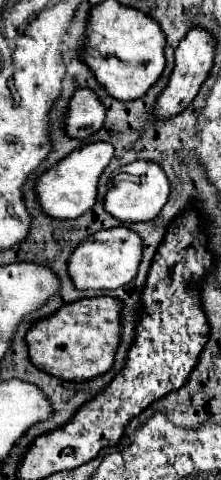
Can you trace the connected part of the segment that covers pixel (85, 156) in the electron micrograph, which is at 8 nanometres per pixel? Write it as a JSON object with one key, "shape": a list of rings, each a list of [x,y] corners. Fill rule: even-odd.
{"shape":[[[95,141],[87,143],[79,149],[75,149],[67,159],[57,163],[53,169],[43,173],[35,185],[37,197],[41,201],[41,207],[47,215],[57,217],[57,219],[75,219],[93,209],[97,201],[97,185],[99,177],[105,171],[105,165],[111,163],[113,159],[113,145],[105,141]]]}

